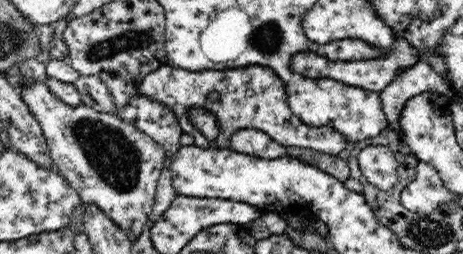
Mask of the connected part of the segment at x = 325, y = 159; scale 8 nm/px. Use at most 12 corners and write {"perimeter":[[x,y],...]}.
{"perimeter":[[288,144],[288,156],[302,159],[335,175],[340,182],[350,176],[347,162],[339,157]]}

